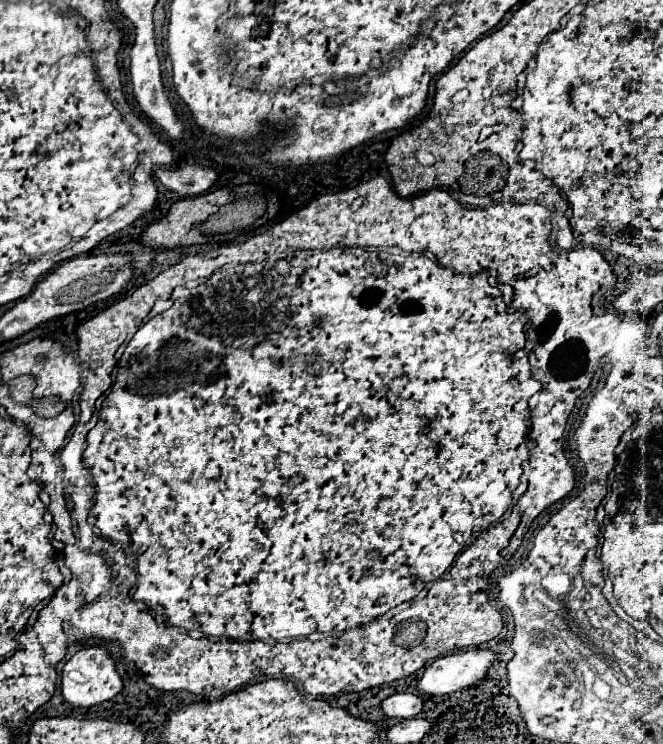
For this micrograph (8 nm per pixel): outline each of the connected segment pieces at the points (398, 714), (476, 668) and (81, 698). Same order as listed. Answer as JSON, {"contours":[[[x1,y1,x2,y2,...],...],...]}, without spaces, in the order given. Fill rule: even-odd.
{"contours":[[[394,693,382,701,382,711,386,717,410,719,422,711,422,699,414,693]],[[462,651,438,657,424,669,416,689,424,695,448,695,462,687,474,685,486,675,494,659,496,653,492,651]],[[100,647,80,649,70,661,66,661,60,677,62,677,62,683,60,683,62,697,72,707,92,707,92,705,98,705,98,703,104,703,104,701,112,699,116,693,122,691,122,679,116,673,114,661]]]}

